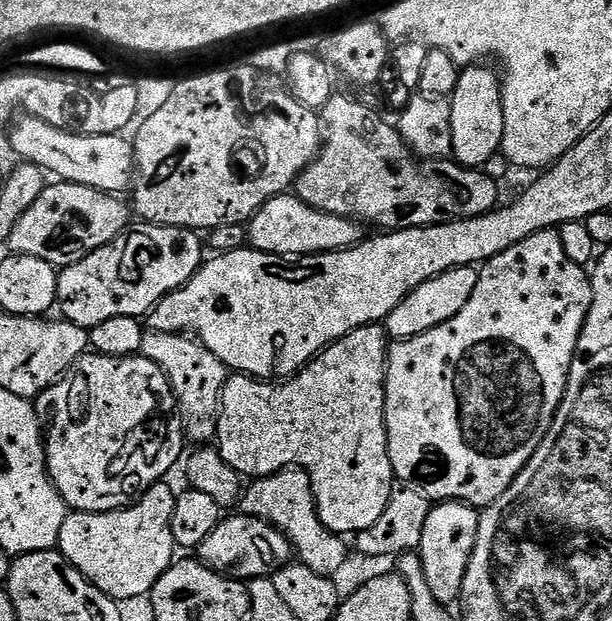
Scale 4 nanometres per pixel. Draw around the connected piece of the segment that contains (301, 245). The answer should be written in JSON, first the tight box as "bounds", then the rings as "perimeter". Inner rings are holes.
{"bounds":[249,194,365,258],"perimeter":[[[284,194],[275,196],[257,214],[252,216],[249,221],[249,244],[259,252],[268,252],[274,256],[284,258],[294,258],[297,256],[313,256],[316,252],[340,252],[342,248],[352,248],[354,244],[364,239],[365,228],[360,221],[350,220],[337,214],[329,214],[309,206],[300,200],[295,194]]]}

